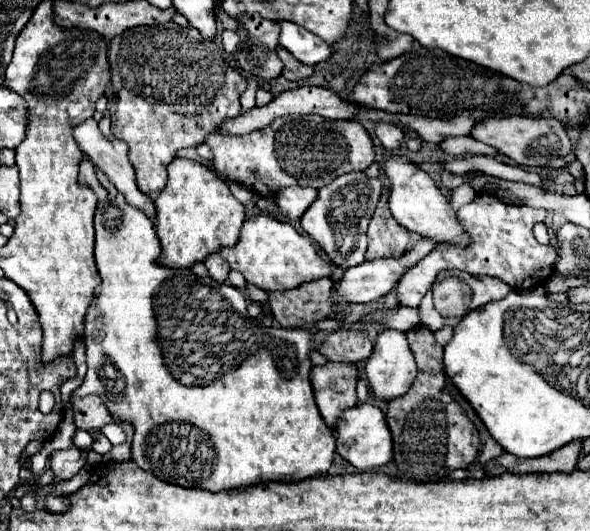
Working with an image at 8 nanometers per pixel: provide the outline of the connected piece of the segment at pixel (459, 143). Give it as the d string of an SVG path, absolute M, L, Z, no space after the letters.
M449 137L441 143L441 149L447 151L449 155L473 155L473 153L489 155L489 147L491 145L485 145L471 137Z

